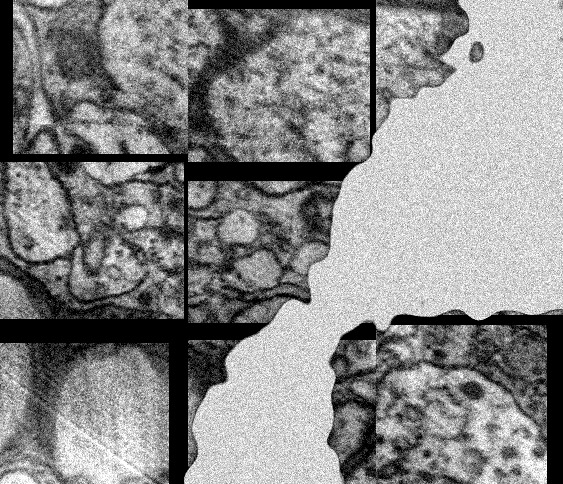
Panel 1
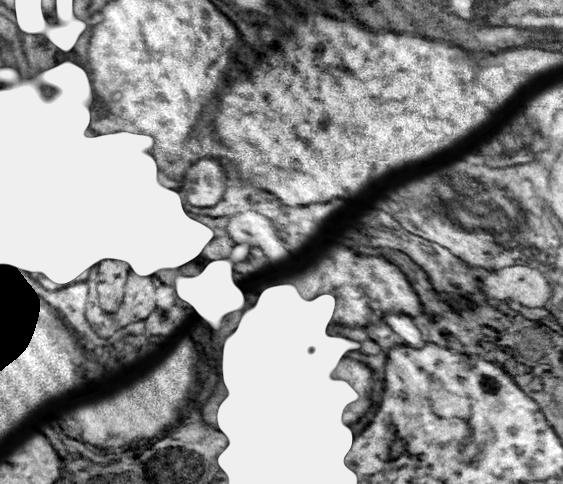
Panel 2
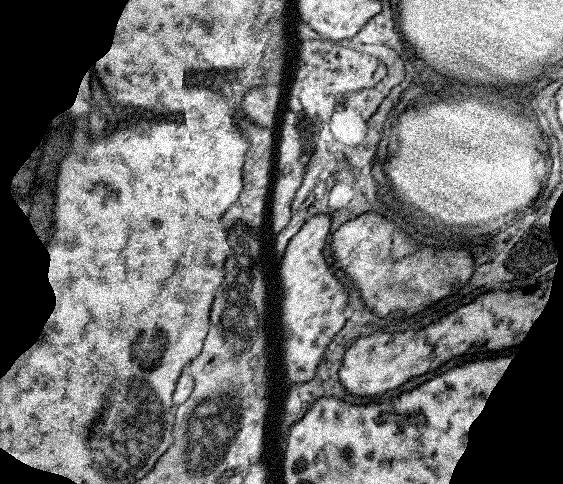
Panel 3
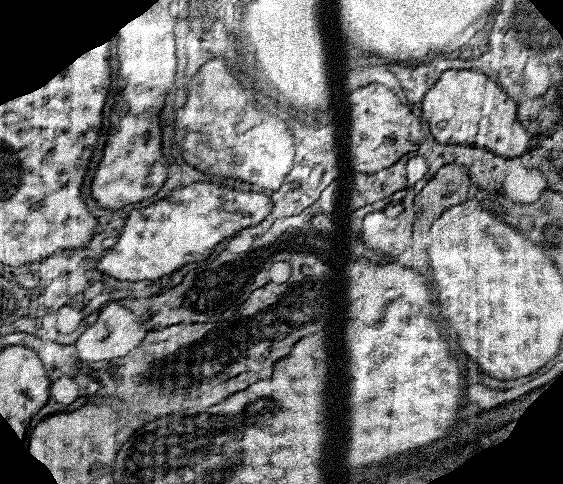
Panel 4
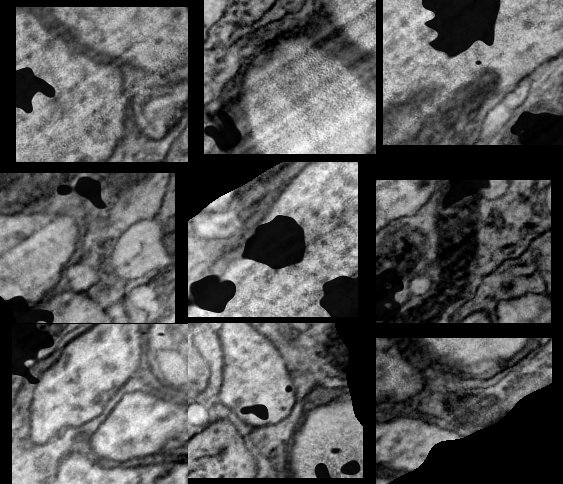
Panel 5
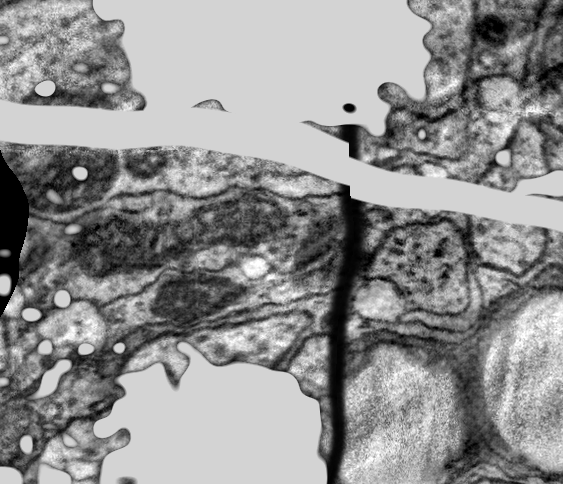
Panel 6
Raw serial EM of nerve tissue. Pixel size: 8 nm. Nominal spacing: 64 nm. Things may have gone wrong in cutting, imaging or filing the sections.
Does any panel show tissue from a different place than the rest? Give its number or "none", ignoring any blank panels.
none

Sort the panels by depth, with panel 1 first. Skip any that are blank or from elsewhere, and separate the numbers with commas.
1, 2, 3, 6, 4, 5

